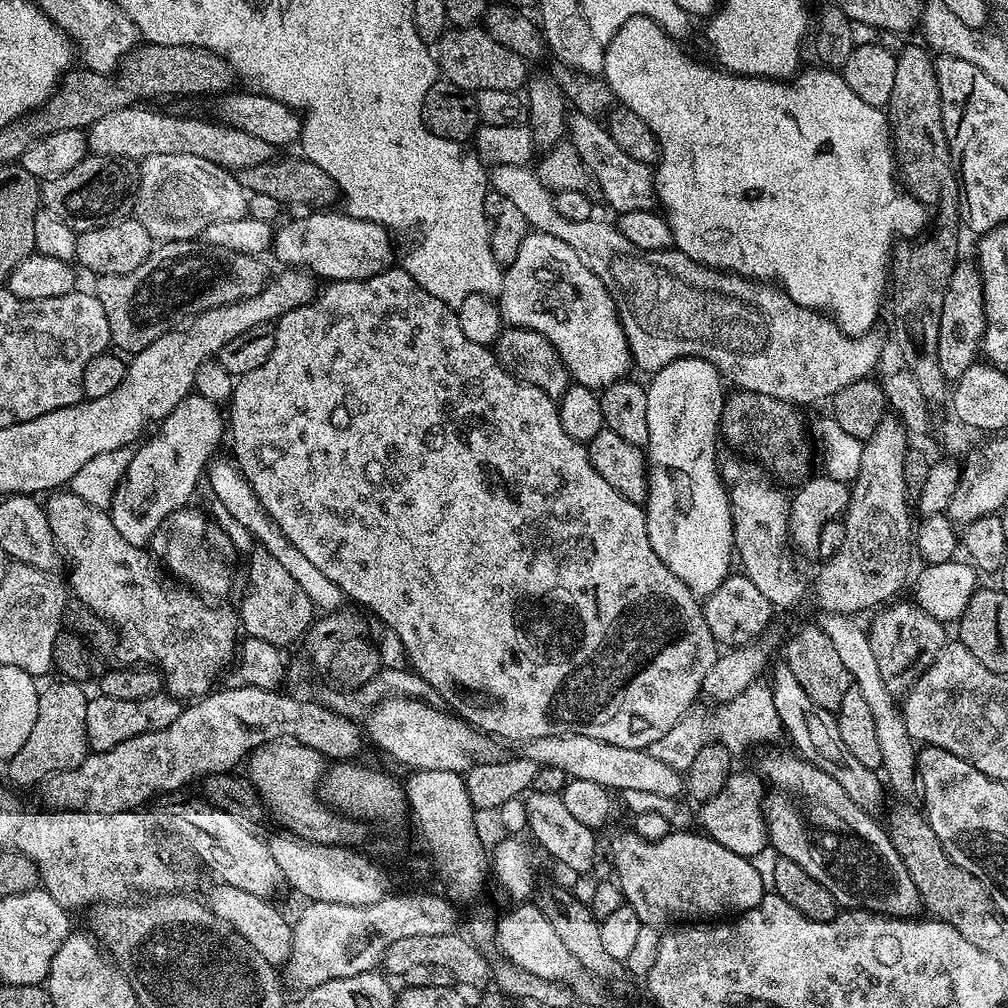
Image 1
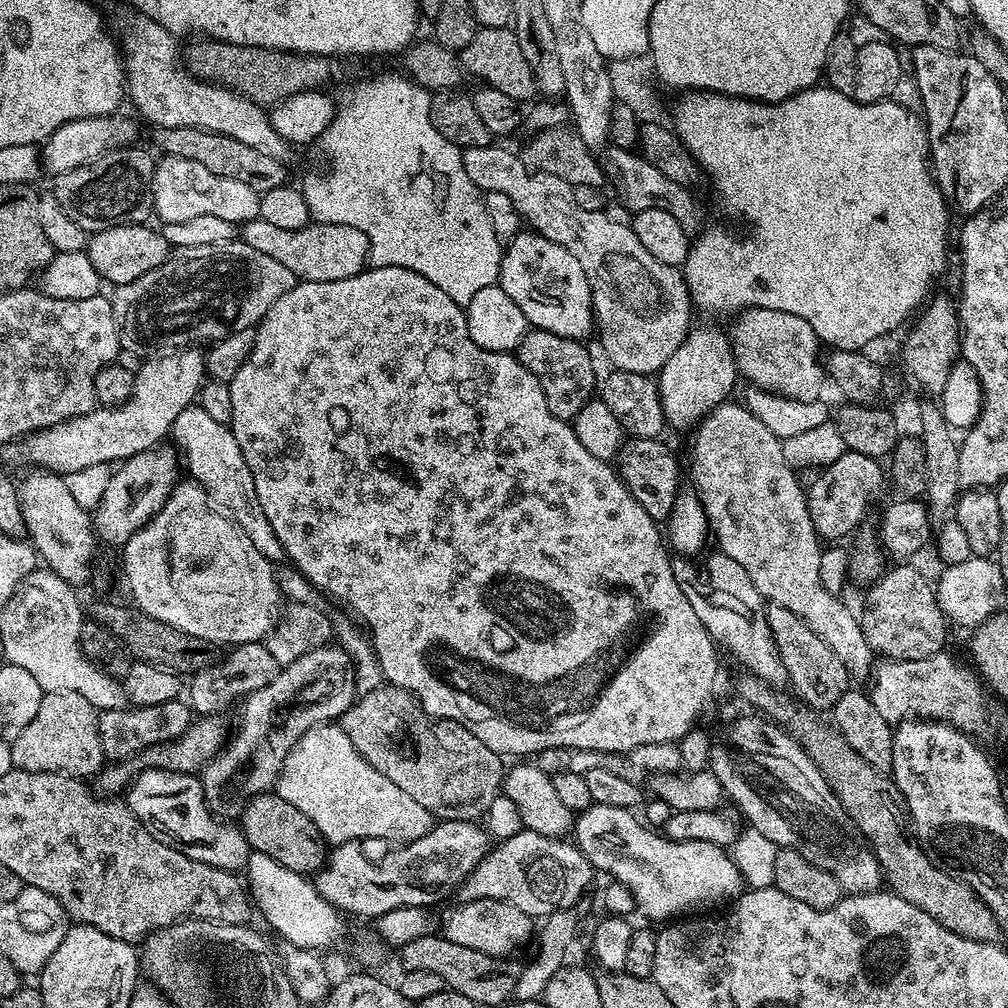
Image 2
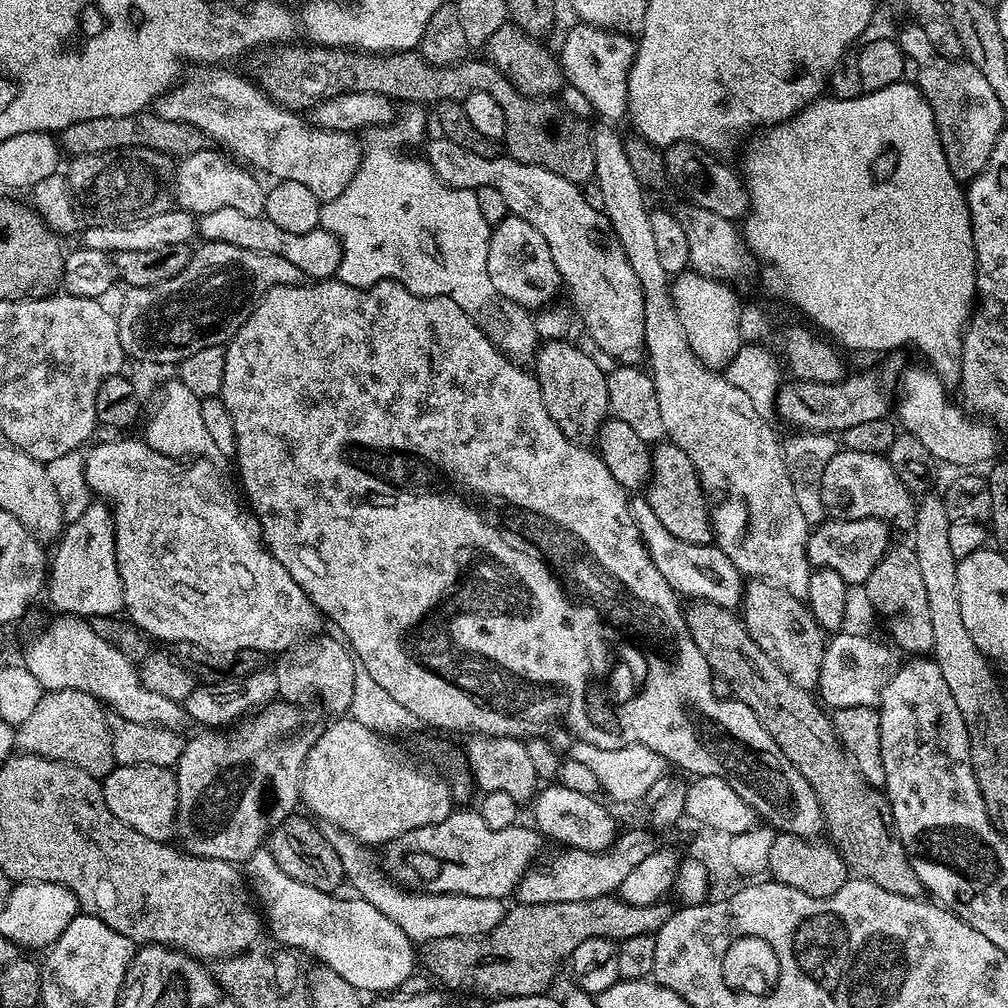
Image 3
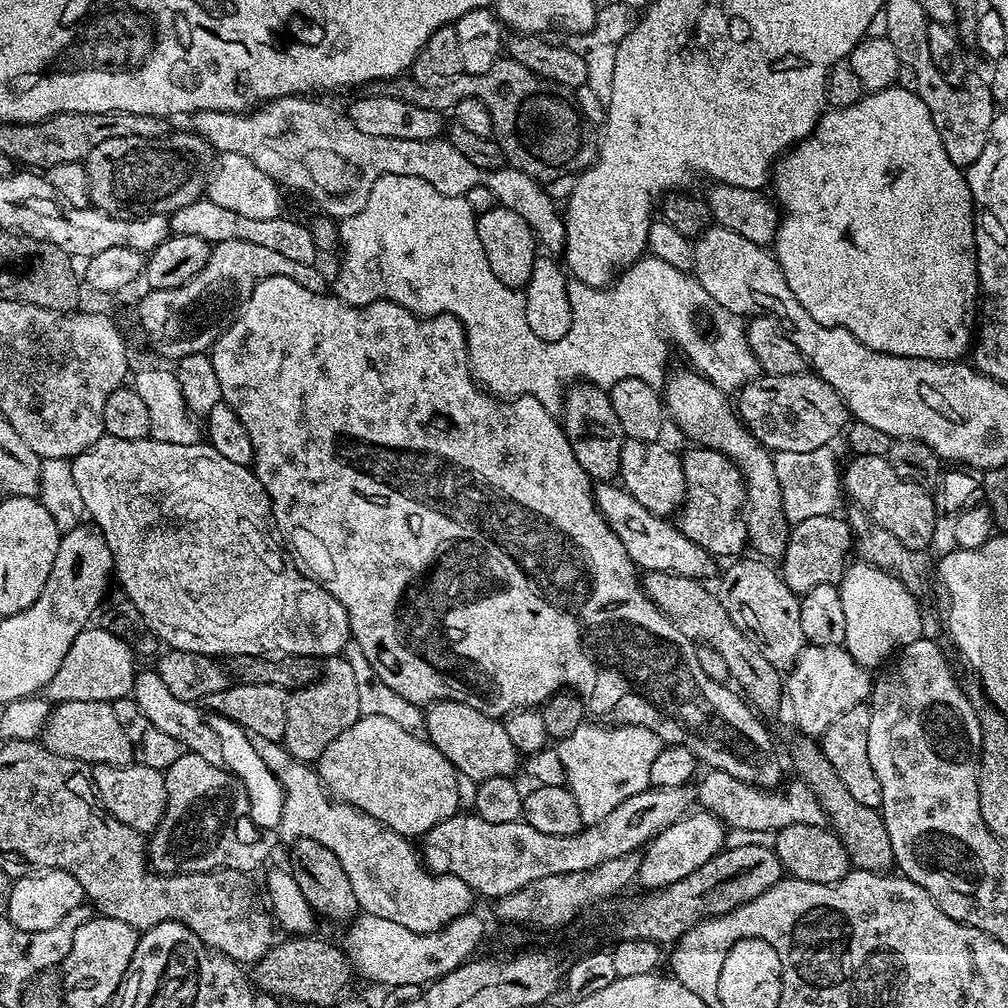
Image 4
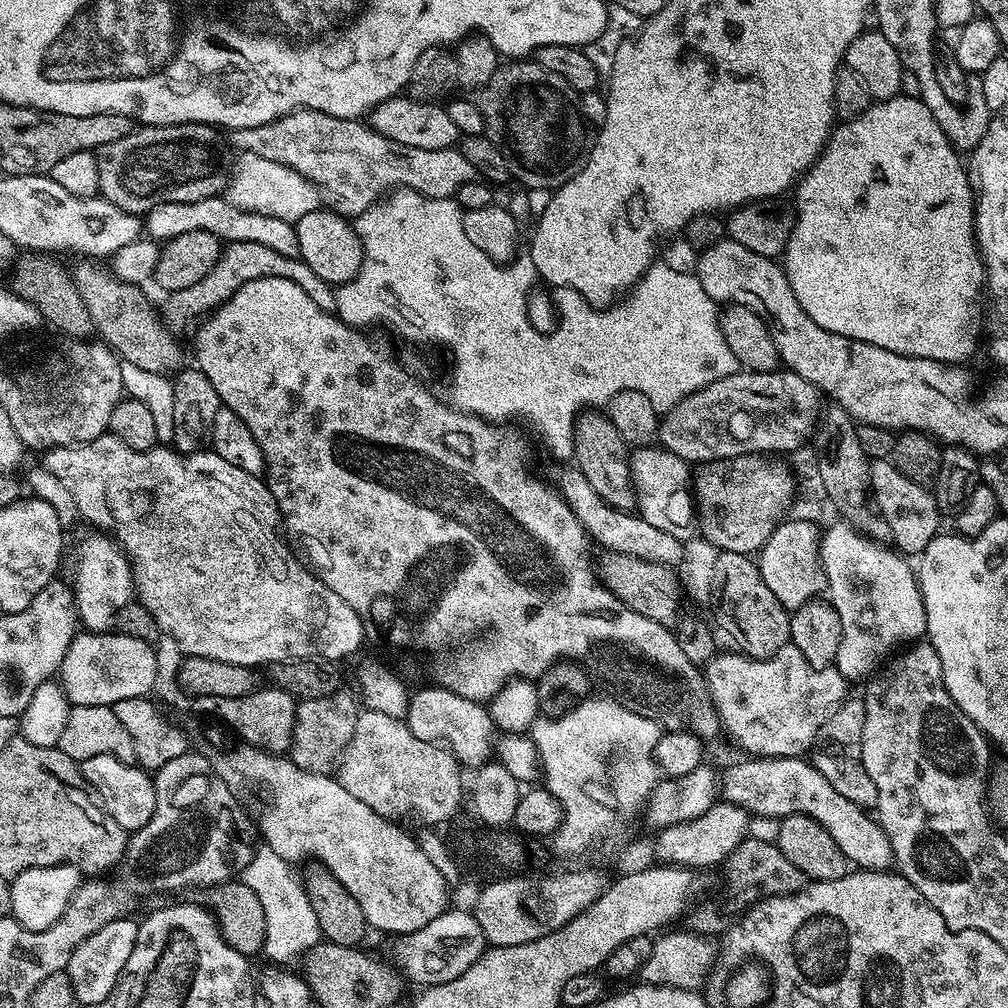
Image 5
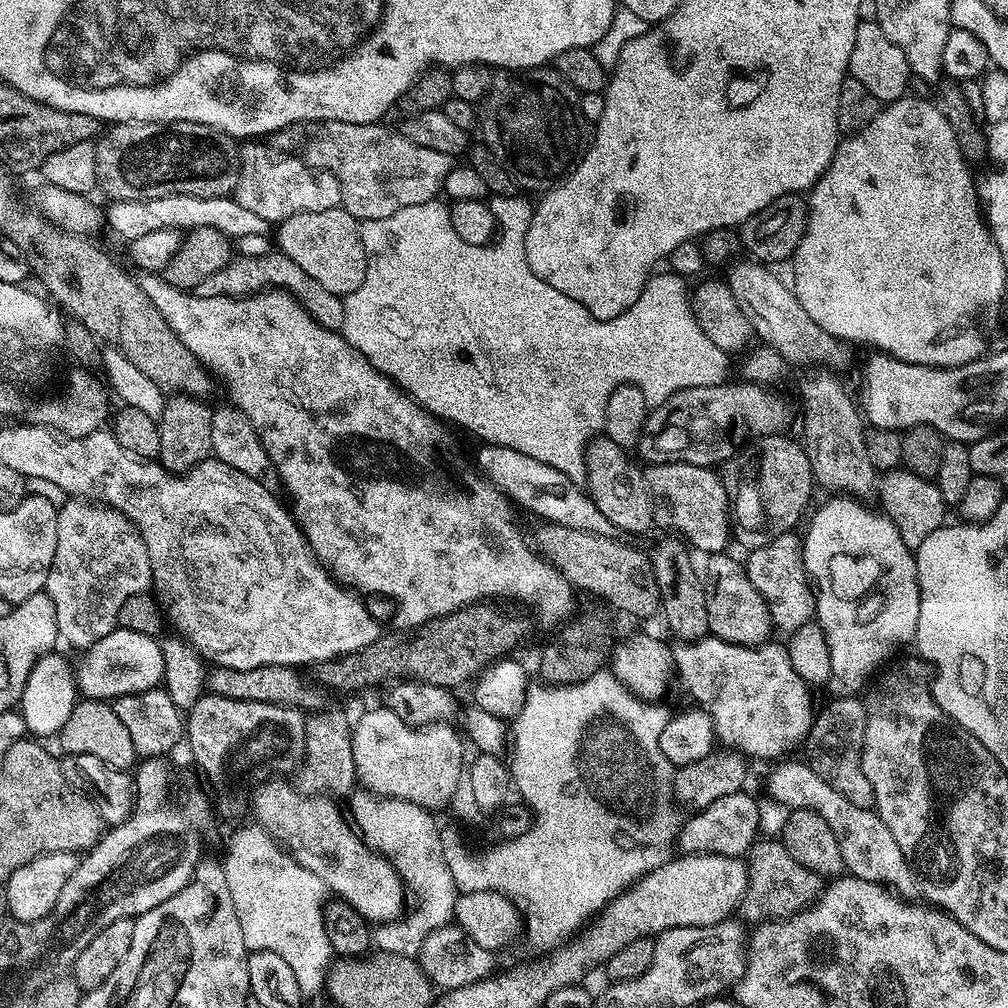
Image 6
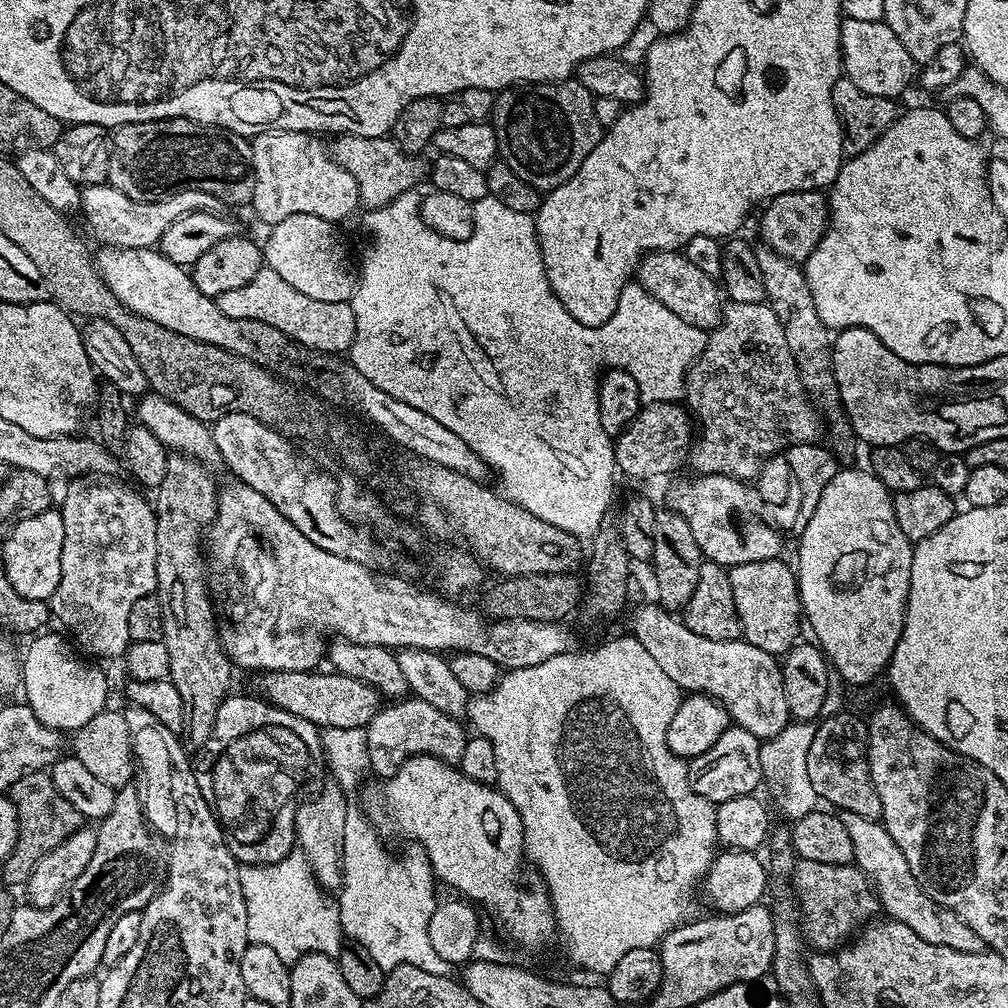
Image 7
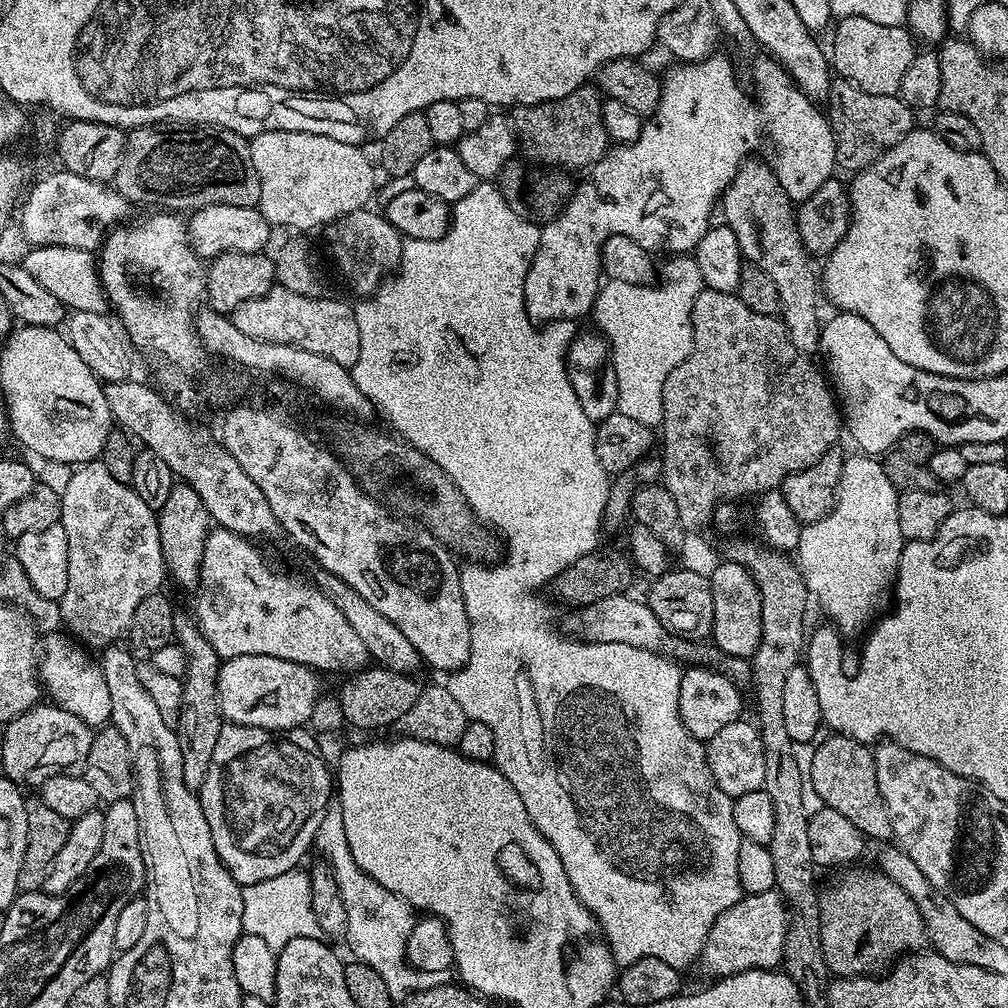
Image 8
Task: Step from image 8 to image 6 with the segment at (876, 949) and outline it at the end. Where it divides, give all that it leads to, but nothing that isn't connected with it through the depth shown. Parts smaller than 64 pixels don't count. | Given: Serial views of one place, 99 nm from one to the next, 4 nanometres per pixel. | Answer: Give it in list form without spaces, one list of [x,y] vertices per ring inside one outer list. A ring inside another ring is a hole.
[[[757,839],[747,853],[746,863],[748,865],[748,894],[746,900],[749,905],[752,903],[756,907],[757,914],[764,916],[760,918],[765,921],[784,921],[798,916],[805,910],[812,908],[825,891],[825,877],[819,876],[814,870],[806,870],[806,866],[802,866],[802,862],[794,862],[794,858],[790,858],[790,850],[786,850],[786,846],[780,843],[779,839]]]

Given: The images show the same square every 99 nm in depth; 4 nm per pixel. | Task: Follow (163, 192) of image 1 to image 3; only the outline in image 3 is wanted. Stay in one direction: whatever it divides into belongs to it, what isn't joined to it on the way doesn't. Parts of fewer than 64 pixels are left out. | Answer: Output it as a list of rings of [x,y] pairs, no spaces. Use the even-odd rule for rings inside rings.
[[[209,147],[203,148],[194,154],[183,157],[176,164],[176,175],[174,177],[175,203],[185,212],[193,214],[203,214],[223,208],[237,208],[247,216],[261,215],[264,211],[265,185],[260,185],[251,176],[253,173],[247,167],[230,159],[223,151],[212,151]]]

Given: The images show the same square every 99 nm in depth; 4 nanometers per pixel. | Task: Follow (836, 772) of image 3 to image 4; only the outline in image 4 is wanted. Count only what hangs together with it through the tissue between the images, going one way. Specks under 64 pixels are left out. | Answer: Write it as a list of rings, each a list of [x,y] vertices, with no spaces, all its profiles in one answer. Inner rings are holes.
[[[644,572],[642,591],[656,604],[658,610],[672,619],[672,624],[687,640],[712,648],[726,662],[729,677],[757,713],[772,712],[782,704],[781,673],[744,639],[742,630],[730,622],[715,591],[707,592],[699,579],[669,572]],[[796,738],[792,744],[792,768],[796,771],[795,775],[806,786],[810,786],[810,790],[818,798],[827,823],[842,842],[842,846],[846,846],[849,865],[853,869],[861,868],[867,872],[887,873],[893,867],[894,861],[883,816],[877,809],[862,806],[860,802],[854,802],[854,798],[850,798],[850,792],[846,790],[846,786],[842,786],[842,782],[826,762],[815,739]]]

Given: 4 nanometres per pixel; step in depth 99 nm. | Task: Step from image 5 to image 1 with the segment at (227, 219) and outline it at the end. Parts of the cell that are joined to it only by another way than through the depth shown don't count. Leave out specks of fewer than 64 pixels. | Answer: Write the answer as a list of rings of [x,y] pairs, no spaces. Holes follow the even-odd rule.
[[[312,210],[309,216],[300,216],[277,227],[272,237],[271,255],[276,255],[289,269],[307,270],[324,282],[365,280],[385,271],[393,263],[393,237],[388,229],[340,210],[328,211],[332,210]]]

